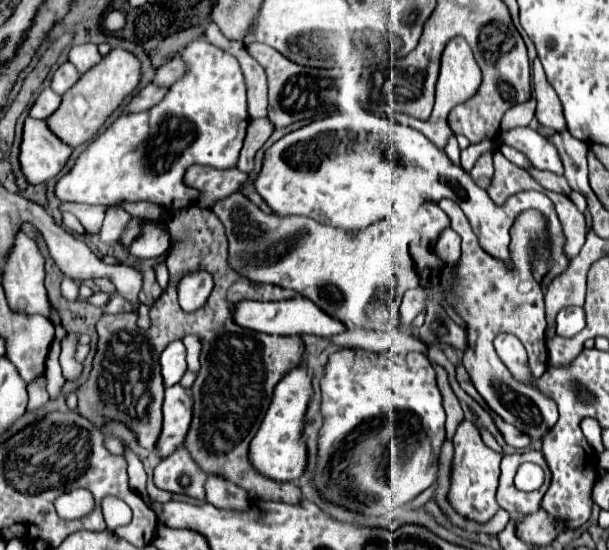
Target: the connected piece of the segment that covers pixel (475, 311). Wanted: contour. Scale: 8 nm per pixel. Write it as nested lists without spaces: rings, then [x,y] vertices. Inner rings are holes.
[[[441,200],[439,206],[451,220],[451,228],[461,236],[461,258],[455,264],[445,266],[435,272],[439,278],[447,278],[445,298],[455,308],[455,312],[463,318],[467,326],[467,348],[463,352],[463,366],[483,396],[487,406],[497,412],[505,422],[515,424],[519,430],[527,432],[533,440],[541,440],[543,434],[557,422],[557,406],[555,402],[539,392],[533,386],[527,386],[513,378],[507,366],[501,362],[493,348],[493,340],[499,332],[515,334],[527,350],[527,364],[531,374],[543,374],[547,370],[547,346],[545,346],[545,304],[543,291],[531,276],[531,257],[537,256],[549,260],[550,252],[545,247],[548,238],[544,216],[537,210],[527,210],[519,214],[511,230],[510,260],[504,262],[491,258],[483,248],[479,248],[477,238],[459,206],[451,200]],[[473,342],[473,348],[469,344]],[[503,384],[507,386],[503,392]]]

